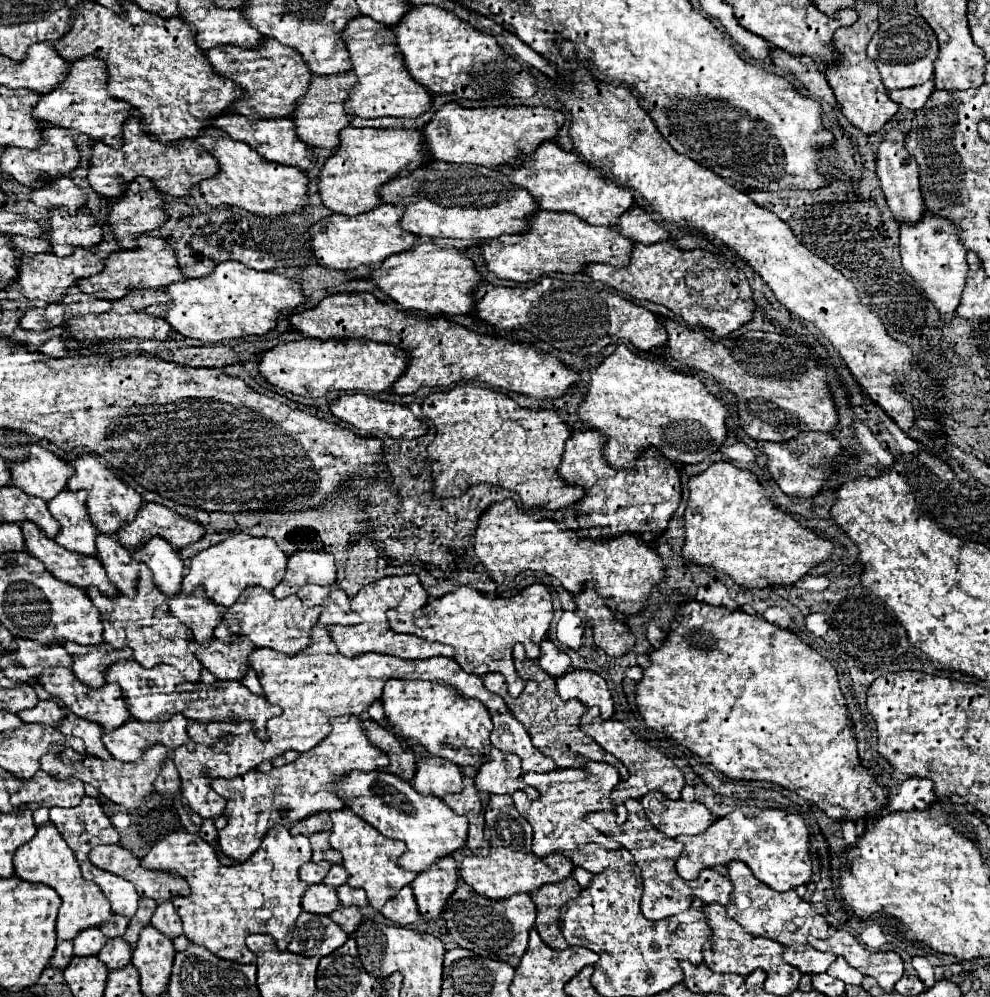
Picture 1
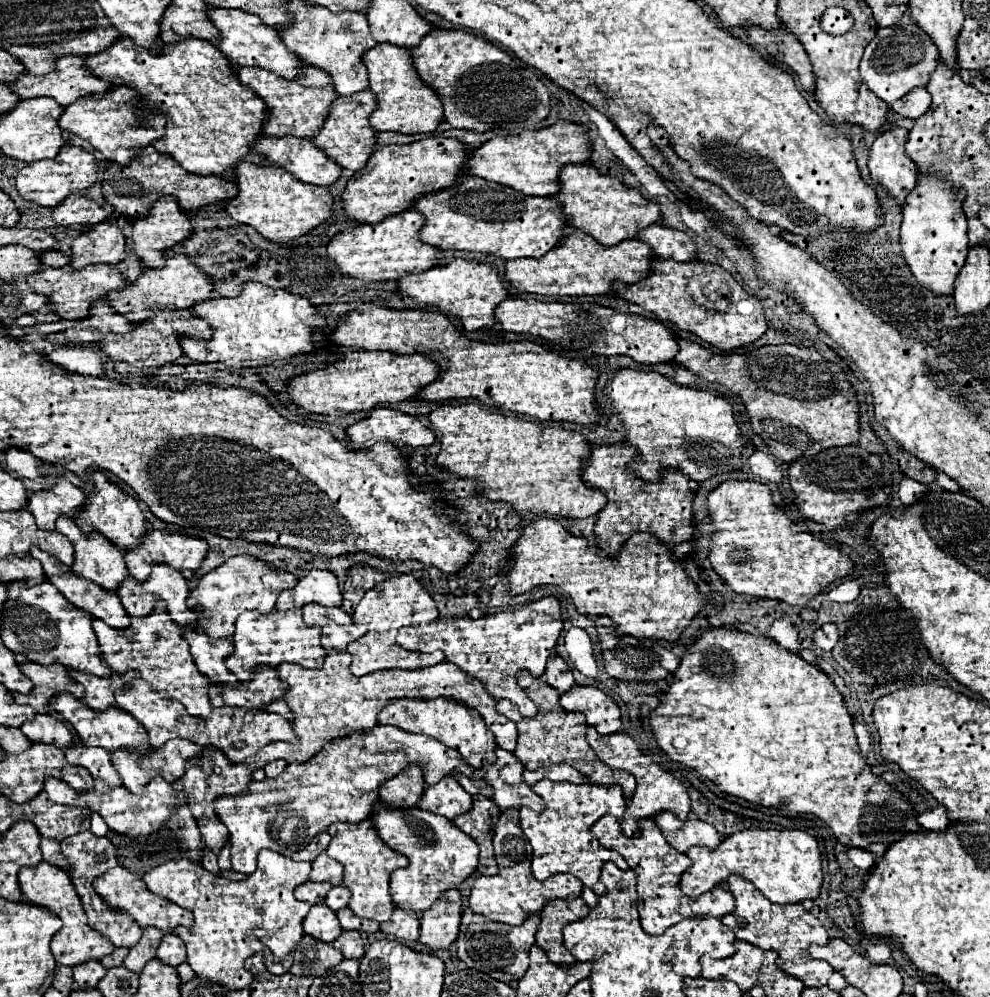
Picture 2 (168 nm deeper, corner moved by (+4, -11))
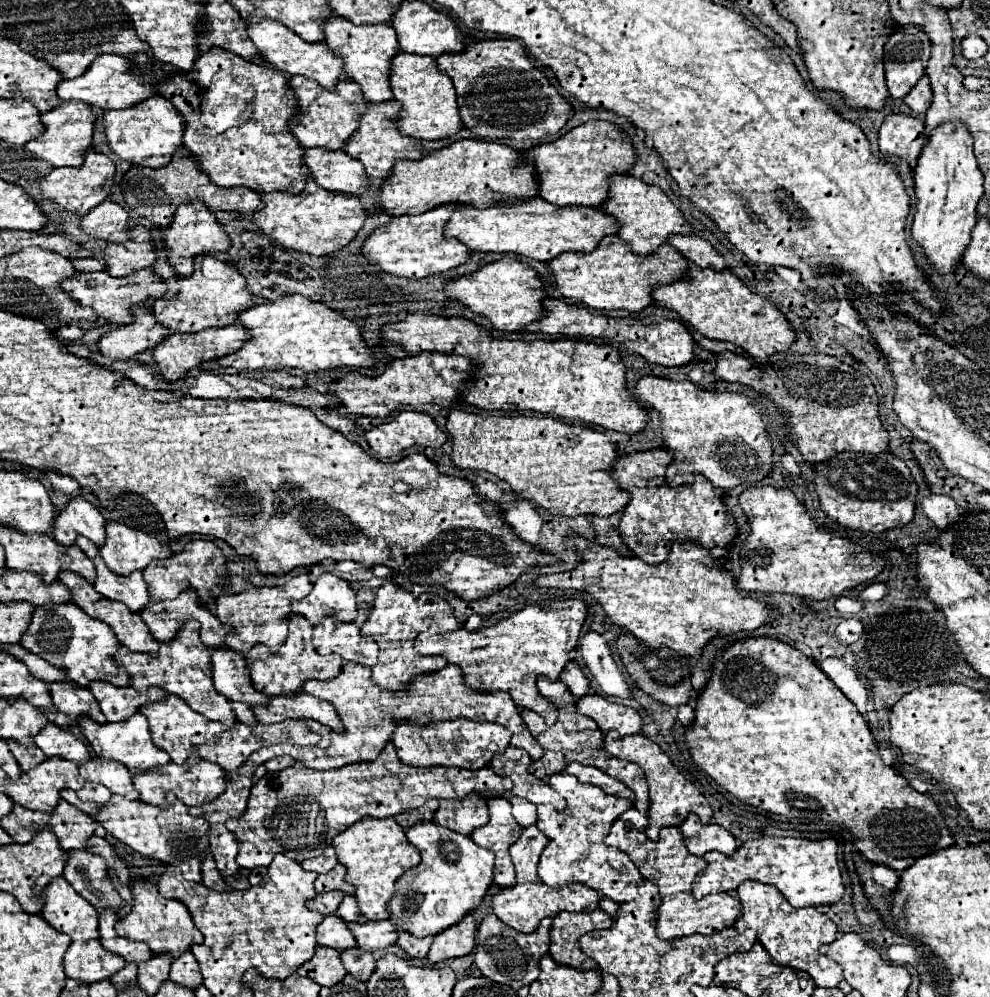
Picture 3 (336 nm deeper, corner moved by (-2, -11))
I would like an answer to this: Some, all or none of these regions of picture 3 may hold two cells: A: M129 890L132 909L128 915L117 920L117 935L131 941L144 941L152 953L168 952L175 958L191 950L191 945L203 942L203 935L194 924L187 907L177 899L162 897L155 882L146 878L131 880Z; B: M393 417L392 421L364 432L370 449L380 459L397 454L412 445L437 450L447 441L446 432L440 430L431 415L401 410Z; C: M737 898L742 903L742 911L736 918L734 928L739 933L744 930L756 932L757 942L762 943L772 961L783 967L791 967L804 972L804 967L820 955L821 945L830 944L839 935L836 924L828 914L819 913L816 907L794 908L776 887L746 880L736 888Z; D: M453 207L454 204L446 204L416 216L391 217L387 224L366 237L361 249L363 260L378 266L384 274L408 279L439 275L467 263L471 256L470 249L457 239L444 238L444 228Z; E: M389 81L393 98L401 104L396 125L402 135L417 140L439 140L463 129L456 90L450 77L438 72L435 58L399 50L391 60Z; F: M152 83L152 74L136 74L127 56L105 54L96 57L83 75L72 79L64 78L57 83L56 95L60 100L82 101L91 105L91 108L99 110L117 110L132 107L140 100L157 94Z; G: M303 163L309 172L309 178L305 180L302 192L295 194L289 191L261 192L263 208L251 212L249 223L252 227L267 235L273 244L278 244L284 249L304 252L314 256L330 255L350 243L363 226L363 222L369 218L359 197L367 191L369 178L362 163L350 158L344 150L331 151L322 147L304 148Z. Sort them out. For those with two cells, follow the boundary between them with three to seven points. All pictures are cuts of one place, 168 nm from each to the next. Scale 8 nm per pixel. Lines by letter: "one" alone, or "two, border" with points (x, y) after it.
A: one
B: one
C: one
D: one
E: one
F: one
G: two, border (309, 178), (328, 190), (348, 192), (357, 196)

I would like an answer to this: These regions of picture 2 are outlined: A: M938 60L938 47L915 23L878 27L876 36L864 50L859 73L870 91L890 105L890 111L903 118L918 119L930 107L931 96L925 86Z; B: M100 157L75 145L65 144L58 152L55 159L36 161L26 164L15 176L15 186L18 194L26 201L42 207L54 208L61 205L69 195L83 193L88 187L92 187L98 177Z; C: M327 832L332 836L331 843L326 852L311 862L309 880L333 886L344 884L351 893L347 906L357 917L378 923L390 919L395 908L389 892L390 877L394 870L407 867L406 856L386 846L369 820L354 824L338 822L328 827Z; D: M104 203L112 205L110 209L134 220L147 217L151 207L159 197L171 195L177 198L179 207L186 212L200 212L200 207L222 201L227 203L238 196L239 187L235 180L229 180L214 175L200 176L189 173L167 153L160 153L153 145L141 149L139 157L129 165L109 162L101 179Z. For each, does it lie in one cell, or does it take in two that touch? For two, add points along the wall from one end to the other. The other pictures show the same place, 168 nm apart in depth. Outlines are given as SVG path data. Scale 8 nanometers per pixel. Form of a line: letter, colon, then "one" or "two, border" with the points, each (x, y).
A: two, border (924, 86), (916, 86), (890, 105)
B: one
C: two, border (324, 852), (342, 866), (343, 883)
D: one

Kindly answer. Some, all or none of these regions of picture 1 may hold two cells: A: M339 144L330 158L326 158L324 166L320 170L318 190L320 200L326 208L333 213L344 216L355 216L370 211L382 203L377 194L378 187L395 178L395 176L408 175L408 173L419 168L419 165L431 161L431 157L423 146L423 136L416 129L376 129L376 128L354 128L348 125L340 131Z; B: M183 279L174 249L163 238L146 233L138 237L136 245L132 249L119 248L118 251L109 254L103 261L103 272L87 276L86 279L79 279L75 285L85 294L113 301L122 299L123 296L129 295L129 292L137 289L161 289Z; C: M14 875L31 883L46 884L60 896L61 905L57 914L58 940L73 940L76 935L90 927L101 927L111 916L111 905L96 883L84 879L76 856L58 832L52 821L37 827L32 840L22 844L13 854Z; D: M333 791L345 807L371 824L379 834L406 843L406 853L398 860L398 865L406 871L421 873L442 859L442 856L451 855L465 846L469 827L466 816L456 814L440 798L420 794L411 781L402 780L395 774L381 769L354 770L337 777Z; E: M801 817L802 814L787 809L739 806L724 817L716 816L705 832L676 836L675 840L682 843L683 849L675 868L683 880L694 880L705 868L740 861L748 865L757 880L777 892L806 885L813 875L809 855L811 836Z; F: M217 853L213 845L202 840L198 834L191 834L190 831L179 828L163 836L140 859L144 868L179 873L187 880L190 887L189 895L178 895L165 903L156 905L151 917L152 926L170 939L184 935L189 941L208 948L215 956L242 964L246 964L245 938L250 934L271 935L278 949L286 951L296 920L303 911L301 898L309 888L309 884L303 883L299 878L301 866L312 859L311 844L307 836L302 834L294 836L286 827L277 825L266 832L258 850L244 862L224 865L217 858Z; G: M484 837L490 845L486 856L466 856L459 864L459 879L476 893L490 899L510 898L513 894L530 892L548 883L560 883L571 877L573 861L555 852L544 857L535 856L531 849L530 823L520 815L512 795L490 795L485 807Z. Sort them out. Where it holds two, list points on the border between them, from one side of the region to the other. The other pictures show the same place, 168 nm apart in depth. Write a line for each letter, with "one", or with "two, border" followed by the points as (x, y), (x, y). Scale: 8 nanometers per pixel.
A: one
B: one
C: one
D: one
E: one
F: two, border (172, 899), (171, 902), (182, 924), (183, 934)
G: one

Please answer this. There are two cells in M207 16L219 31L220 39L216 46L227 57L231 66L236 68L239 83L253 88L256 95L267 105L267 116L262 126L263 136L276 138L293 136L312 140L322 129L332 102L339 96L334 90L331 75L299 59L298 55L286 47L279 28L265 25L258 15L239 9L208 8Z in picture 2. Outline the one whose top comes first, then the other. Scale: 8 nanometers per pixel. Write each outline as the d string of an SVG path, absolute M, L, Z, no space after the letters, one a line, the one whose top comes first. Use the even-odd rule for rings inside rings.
M208 8L207 16L219 31L220 39L216 43L234 68L256 67L271 71L284 78L293 80L307 63L299 59L283 42L279 28L265 25L258 15L239 9Z
M309 64L301 68L299 76L293 80L256 67L242 67L236 70L239 83L253 88L256 95L267 105L267 116L262 126L262 134L265 137L293 136L312 140L322 129L332 102L339 96L334 90L331 75Z

